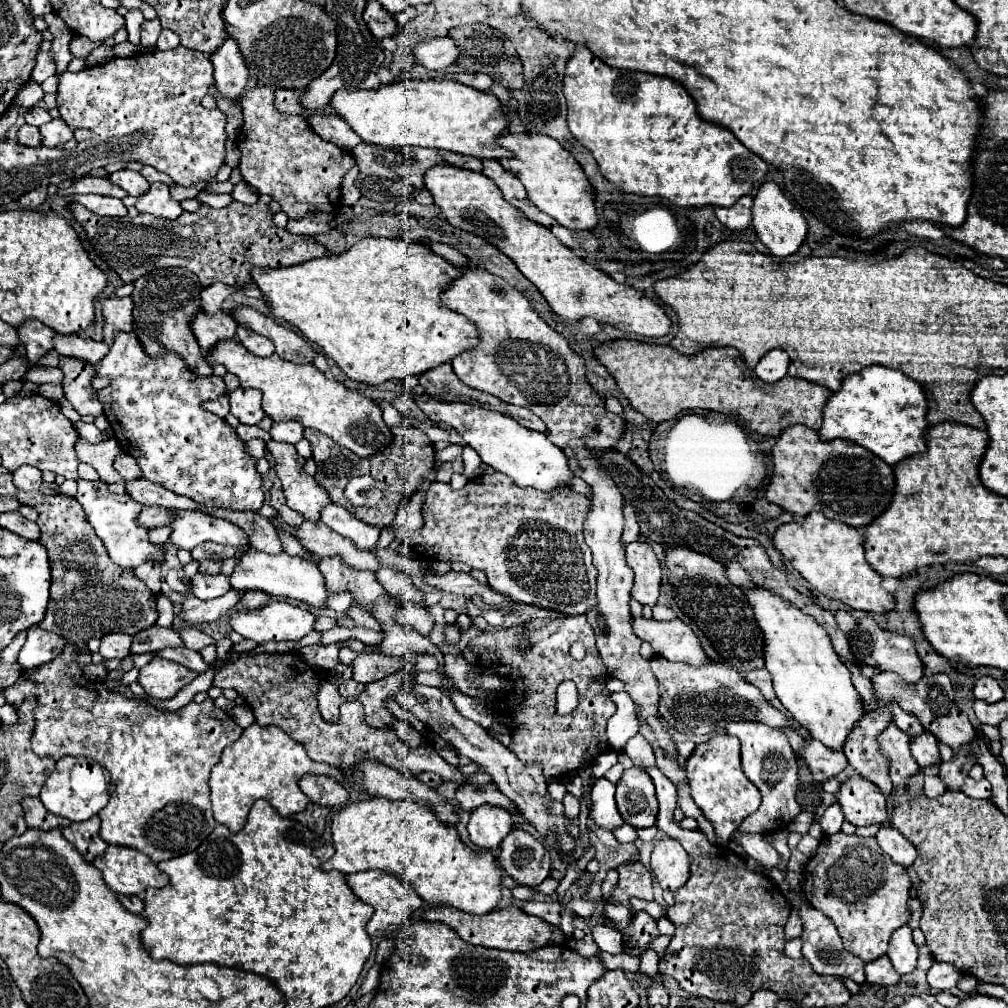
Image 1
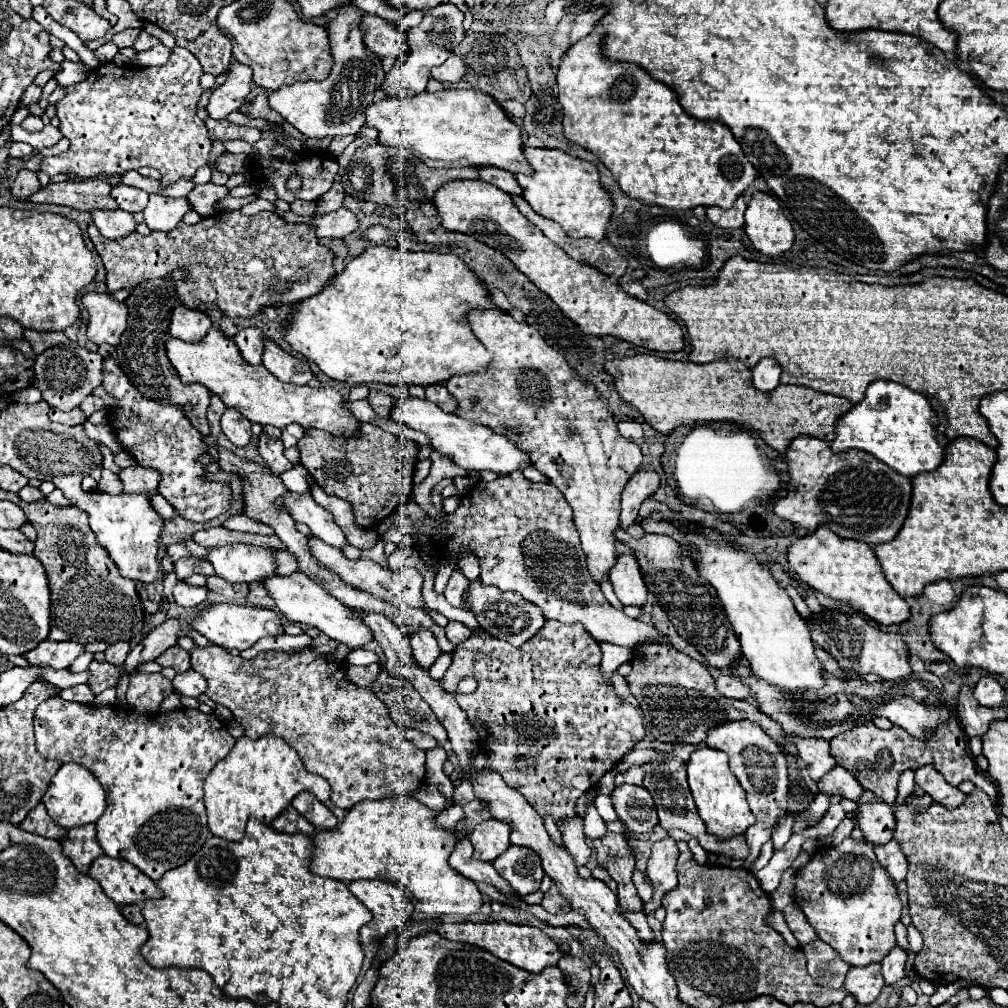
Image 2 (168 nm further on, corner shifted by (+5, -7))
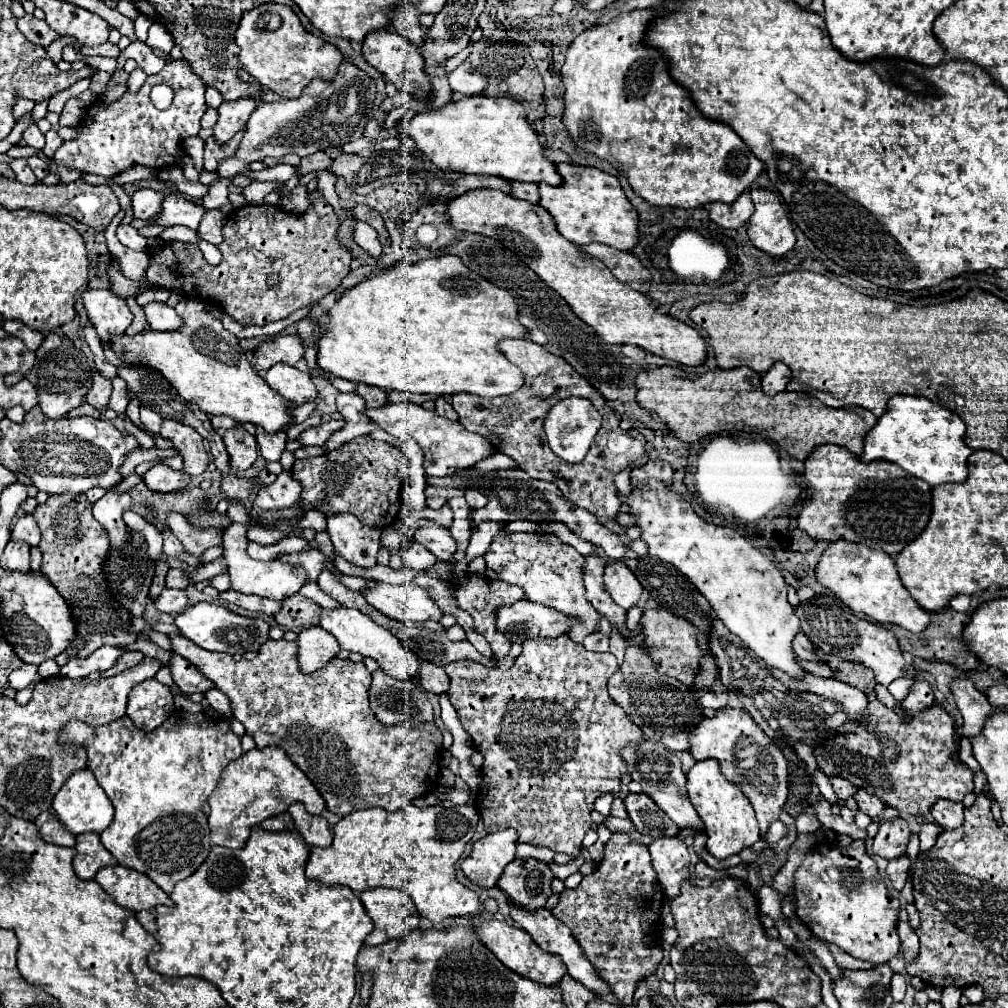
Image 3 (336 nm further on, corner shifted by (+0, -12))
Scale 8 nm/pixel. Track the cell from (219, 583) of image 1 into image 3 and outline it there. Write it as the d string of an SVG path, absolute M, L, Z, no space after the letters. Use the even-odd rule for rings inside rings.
M163 589L159 593L159 597L153 599L153 605L161 613L173 613L173 615L177 615L177 613L185 611L187 597L185 597L185 591L181 591L181 589Z

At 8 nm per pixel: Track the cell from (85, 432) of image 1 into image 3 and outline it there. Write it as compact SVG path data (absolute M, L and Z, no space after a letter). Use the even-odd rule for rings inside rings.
M132 473L128 477L124 478L121 483L117 484L111 491L117 492L119 494L125 493L131 487L142 481L142 476L137 473Z

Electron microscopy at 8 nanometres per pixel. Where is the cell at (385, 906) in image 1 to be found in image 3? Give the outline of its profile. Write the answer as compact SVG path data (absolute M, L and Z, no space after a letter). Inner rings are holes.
M371 889L359 893L367 915L373 919L375 929L367 935L365 945L375 947L391 939L403 937L419 927L419 913L411 897L399 889Z

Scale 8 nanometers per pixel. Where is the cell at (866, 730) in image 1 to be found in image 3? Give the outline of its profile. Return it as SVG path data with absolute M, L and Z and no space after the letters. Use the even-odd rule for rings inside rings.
M819 647L813 649L819 663L829 665L835 671L835 679L857 687L869 699L863 711L865 721L875 721L879 727L853 727L849 733L835 735L829 739L827 747L815 747L815 759L819 771L827 777L843 777L861 789L871 791L889 807L895 807L909 815L929 815L931 807L939 799L963 801L973 787L973 771L955 759L955 727L953 719L939 707L931 705L925 713L915 717L901 717L895 709L885 707L875 697L875 679L871 669L863 663L839 661L837 657L827 657Z

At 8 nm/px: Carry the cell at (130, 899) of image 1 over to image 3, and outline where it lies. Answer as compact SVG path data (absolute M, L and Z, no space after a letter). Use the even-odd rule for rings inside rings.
M139 911L137 913L137 919L139 919L139 923L149 931L149 933L157 933L157 923L155 923L155 915L151 913L151 911Z

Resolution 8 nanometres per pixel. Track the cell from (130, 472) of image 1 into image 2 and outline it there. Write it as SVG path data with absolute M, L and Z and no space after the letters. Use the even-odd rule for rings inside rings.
M142 466L122 468L118 474L122 482L122 492L126 494L150 494L158 488L158 472Z

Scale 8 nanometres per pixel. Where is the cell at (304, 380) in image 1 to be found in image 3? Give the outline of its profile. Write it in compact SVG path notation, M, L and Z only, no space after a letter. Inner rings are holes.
M177 305L175 311L183 319L183 325L175 331L141 331L135 337L129 337L129 335L113 337L111 339L111 349L121 359L121 363L123 365L143 365L151 371L157 371L159 375L163 375L177 389L177 393L185 401L197 403L203 413L229 415L239 423L261 425L269 433L285 429L293 421L289 401L283 399L279 393L275 393L265 383L265 379L259 377L253 371L245 351L239 345L239 339L235 335L231 335L229 331L225 331L221 321L215 319L209 311L205 311L205 305Z

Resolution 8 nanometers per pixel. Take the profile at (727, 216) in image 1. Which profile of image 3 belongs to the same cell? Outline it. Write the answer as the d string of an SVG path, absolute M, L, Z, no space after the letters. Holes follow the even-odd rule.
M741 193L737 201L725 205L725 203L711 203L709 207L709 217L725 229L739 229L743 223L749 221L753 213L753 201L749 193Z

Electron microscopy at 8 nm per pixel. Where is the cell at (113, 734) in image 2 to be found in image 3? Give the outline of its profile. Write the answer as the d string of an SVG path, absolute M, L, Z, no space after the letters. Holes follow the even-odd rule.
M179 709L173 711L161 727L149 733L137 729L129 717L117 719L111 725L103 727L91 727L81 721L69 721L61 733L61 741L75 741L87 747L87 767L93 771L95 779L99 781L99 785L115 807L115 817L111 825L101 833L101 841L119 865L145 873L165 893L171 893L177 881L197 871L197 867L207 859L211 851L207 827L207 797L213 793L227 763L241 757L243 753L241 739L231 731L227 719L213 721L205 713L187 713Z

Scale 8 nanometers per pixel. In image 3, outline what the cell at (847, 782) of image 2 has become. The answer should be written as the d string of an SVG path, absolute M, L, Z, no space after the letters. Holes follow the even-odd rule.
M859 789L853 797L855 797L855 801L859 803L859 809L861 809L863 813L867 813L873 821L879 819L879 815L881 815L881 813L885 811L885 807L887 807L879 797L875 797L875 795L871 795L871 793L863 791L863 789Z

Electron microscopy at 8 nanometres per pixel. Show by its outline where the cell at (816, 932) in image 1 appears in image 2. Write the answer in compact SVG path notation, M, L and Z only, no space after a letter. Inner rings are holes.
M816 938L810 944L802 946L802 952L808 960L808 972L816 980L816 984L826 988L844 988L846 972L850 970L850 966L830 944Z

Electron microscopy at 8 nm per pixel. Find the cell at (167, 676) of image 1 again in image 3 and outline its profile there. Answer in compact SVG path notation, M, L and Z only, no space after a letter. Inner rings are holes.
M147 679L135 685L129 693L127 717L131 717L131 721L143 731L153 731L155 727L159 727L171 711L173 695L169 687L159 683L157 679Z

